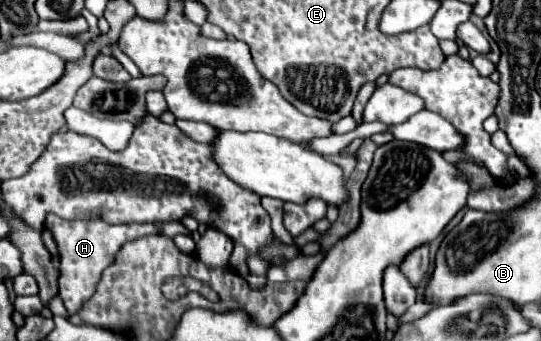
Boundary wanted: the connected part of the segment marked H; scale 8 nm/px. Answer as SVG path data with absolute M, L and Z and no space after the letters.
M54 213L46 215L44 221L46 229L52 231L58 251L60 251L60 297L64 301L64 307L68 315L78 313L84 303L96 293L96 283L102 277L102 271L114 261L116 253L124 245L124 241L132 241L142 235L152 233L166 233L168 237L174 237L178 233L186 233L184 225L180 221L166 221L166 223L124 223L124 225L110 225L98 219L90 221L66 221Z

